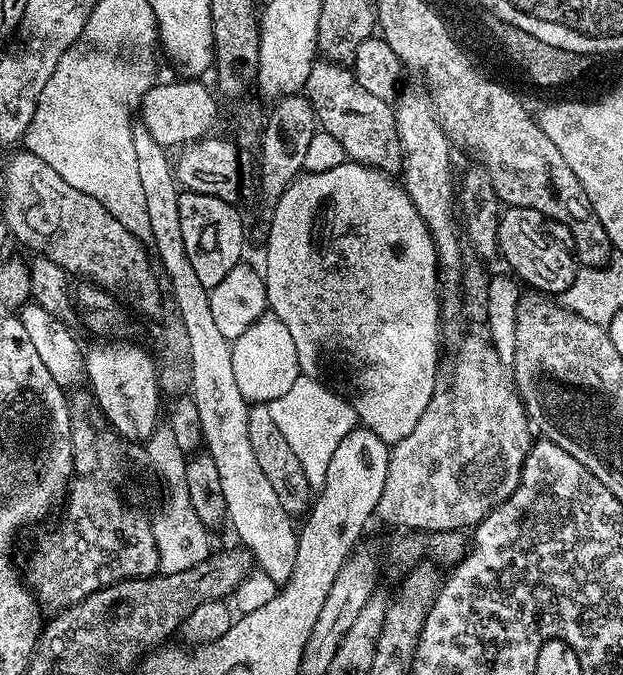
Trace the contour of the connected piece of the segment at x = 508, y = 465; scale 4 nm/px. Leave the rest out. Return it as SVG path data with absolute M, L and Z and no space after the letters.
M472 336L469 340L464 340L460 344L460 349L456 352L456 365L452 368L452 385L449 388L437 387L436 393L430 398L430 406L422 412L422 418L418 418L418 426L402 438L402 442L391 445L388 453L388 469L386 470L386 486L382 486L382 498L378 498L378 506L375 510L377 517L381 516L388 524L397 524L400 530L419 530L425 534L429 532L454 532L457 530L468 530L485 520L492 511L520 484L522 466L526 462L526 454L531 450L534 443L534 428L528 419L528 413L524 409L524 402L514 385L513 377L504 369L501 353L487 339L479 340Z

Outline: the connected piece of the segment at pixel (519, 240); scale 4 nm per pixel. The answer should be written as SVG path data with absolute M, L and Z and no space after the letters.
M505 207L501 211L498 226L498 252L502 260L504 256L505 262L513 268L511 271L514 273L515 279L525 285L528 283L532 287L529 289L540 294L563 294L574 282L578 264L567 247L564 249L558 241L551 240L536 225L536 220L540 219L541 215L538 210Z

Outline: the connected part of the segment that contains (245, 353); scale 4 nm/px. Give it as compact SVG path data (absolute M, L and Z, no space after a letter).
M271 312L258 317L231 345L234 378L249 404L269 404L284 397L302 375L290 330Z

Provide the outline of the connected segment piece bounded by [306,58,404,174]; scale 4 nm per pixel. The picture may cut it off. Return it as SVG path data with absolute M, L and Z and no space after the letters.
M320 58L310 70L306 95L312 103L319 127L341 143L349 161L396 174L404 163L393 105L376 98L358 82L351 67Z

